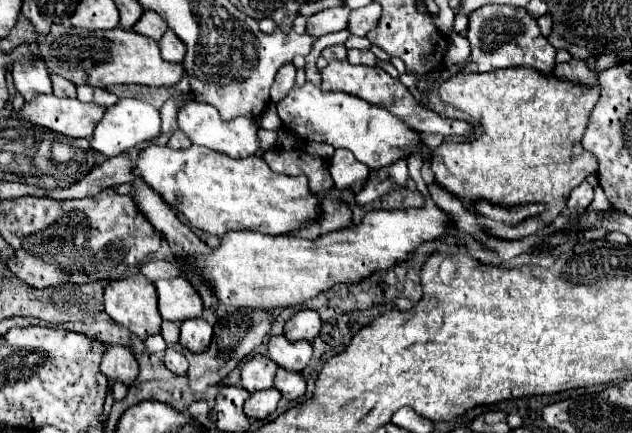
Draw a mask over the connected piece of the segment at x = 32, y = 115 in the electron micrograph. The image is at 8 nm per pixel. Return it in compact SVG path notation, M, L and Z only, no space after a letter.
M54 94L24 102L20 116L32 124L64 134L68 138L92 138L94 126L104 116L104 108L84 104L78 98L56 98Z

